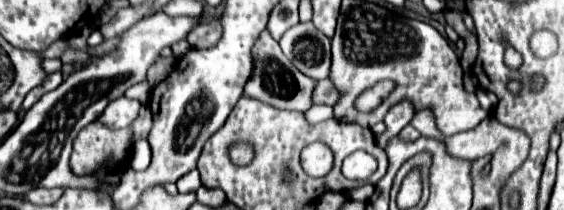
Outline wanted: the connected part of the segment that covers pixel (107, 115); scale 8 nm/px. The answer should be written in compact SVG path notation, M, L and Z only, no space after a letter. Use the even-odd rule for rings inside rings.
M122 96L110 102L110 106L106 106L106 110L100 116L100 122L106 124L108 128L126 128L138 118L138 110L140 110L138 100L130 100Z

